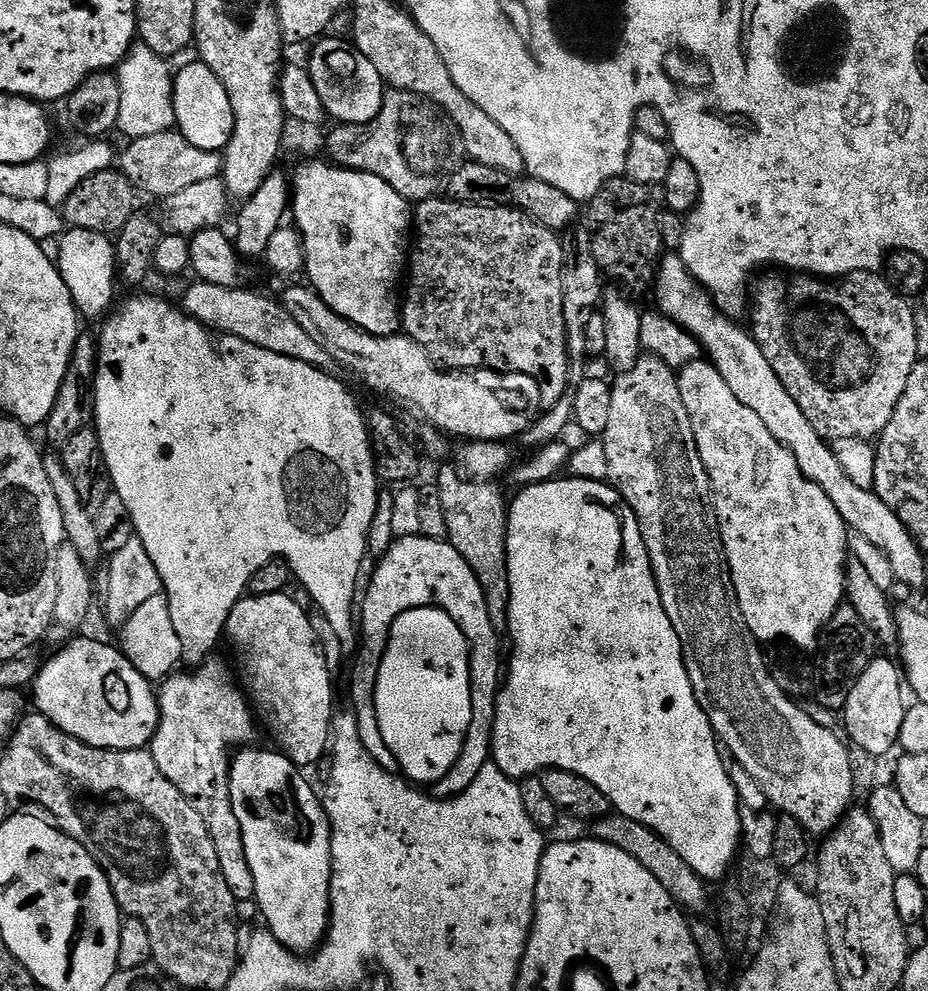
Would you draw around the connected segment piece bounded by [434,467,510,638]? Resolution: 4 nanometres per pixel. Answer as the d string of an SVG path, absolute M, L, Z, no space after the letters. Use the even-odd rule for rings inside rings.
M455 467L444 468L440 477L434 480L436 489L442 498L442 510L446 510L446 530L448 543L466 558L470 570L474 570L474 578L478 578L478 586L482 586L482 594L486 598L486 610L490 614L490 622L494 626L497 637L508 636L508 611L510 610L510 578L508 577L508 510L509 501L504 501L496 482L464 478L460 481L461 473Z

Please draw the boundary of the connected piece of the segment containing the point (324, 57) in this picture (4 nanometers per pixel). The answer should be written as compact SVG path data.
M320 38L311 45L312 57L306 60L306 67L314 90L322 102L325 113L333 116L340 124L365 124L375 118L384 105L386 85L384 79L374 70L370 58L356 49L355 44L344 40Z

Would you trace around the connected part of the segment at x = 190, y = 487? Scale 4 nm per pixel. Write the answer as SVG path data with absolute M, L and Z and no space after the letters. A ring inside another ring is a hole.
M136 296L136 297L134 297L134 298L133 298L133 300L128 300L128 301L126 301L126 302L125 302L125 304L124 304L124 305L122 305L122 306L121 306L121 308L120 308L120 309L118 309L118 310L117 310L117 312L116 312L116 313L114 313L114 314L113 314L113 316L112 316L112 317L110 317L110 318L109 318L109 320L108 320L108 321L106 321L106 322L105 322L105 324L104 324L104 329L102 329L102 330L101 330L101 332L98 332L98 351L97 351L97 353L96 353L96 414L95 414L95 417L94 417L94 427L95 427L95 430L96 430L96 433L98 433L98 435L99 435L99 436L100 436L100 449L101 449L101 450L102 450L102 454L103 454L103 455L104 455L104 461L105 461L105 462L106 462L106 466L107 466L107 467L108 467L108 478L109 478L109 480L111 480L111 481L112 481L112 487L113 487L113 489L114 489L114 490L115 490L115 491L116 491L116 493L118 493L118 494L119 494L119 496L120 496L120 497L121 497L121 498L122 498L122 502L126 502L126 510L130 510L130 518L131 518L131 519L132 519L132 527L133 527L133 529L134 529L134 534L135 534L135 535L136 535L136 536L137 536L137 538L139 538L139 539L140 539L140 541L141 541L141 542L142 542L142 546L146 546L146 550L147 550L147 552L148 552L148 553L149 553L149 554L150 554L150 558L151 558L151 560L153 560L153 562L154 562L154 567L156 567L156 568L157 568L157 570L158 570L158 574L159 574L159 575L160 575L160 577L161 577L161 578L162 578L162 586L163 586L163 587L164 587L164 590L163 590L163 595L165 595L165 596L167 596L167 597L168 597L168 605L169 605L169 606L170 606L170 619L172 619L172 620L173 620L173 622L174 622L174 630L175 630L175 631L176 631L176 633L177 633L177 634L178 634L178 642L182 642L182 661L183 661L183 663L184 663L184 664L185 664L185 665L188 665L188 666L199 666L199 665L201 665L201 664L203 664L203 663L204 663L204 661L205 661L205 660L207 660L207 659L209 659L209 656L210 656L210 655L211 655L211 654L212 654L212 653L215 653L215 652L212 652L212 651L214 651L214 650L215 650L215 648L216 648L216 643L218 643L218 642L219 642L219 640L222 640L222 637L223 637L223 636L224 636L224 635L225 635L225 632L226 632L226 629L227 629L227 627L228 627L228 619L229 619L229 618L230 618L230 614L231 614L231 613L232 613L232 607L233 607L233 606L234 606L234 605L235 605L235 604L237 604L237 603L238 603L238 601L240 601L240 599L242 599L242 597L243 597L243 596L244 596L244 595L245 595L245 592L246 592L246 589L247 589L247 586L248 586L248 583L249 583L249 582L250 582L250 578L251 578L251 577L252 577L252 576L253 576L253 575L254 575L254 573L256 573L256 571L258 571L258 570L259 570L259 568L261 568L261 567L262 567L262 566L263 566L263 564L264 564L264 563L265 563L265 562L267 562L267 560L274 560L274 559L277 559L277 558L279 558L279 559L281 559L281 560L283 560L283 561L284 561L284 563L285 563L285 564L287 564L287 565L288 565L288 567L289 567L289 568L291 568L291 569L292 569L292 574L293 574L293 577L295 577L295 579L296 579L296 580L297 580L297 581L298 581L298 583L299 583L299 584L300 584L300 585L301 585L301 586L303 586L303 588L304 588L304 591L305 591L305 593L306 593L306 596L307 596L307 599L309 599L309 598L310 598L310 599L312 599L312 600L313 600L313 602L314 602L314 603L316 603L316 604L317 604L317 606L318 606L318 607L320 607L320 608L317 608L317 609L319 609L319 611L320 611L320 612L321 612L321 613L322 613L322 615L323 615L323 616L324 616L324 617L325 617L325 618L326 618L326 622L330 622L330 626L334 626L334 634L335 634L335 635L336 635L336 637L337 637L337 638L338 638L338 642L339 642L339 643L340 643L340 646L341 646L341 649L344 649L344 650L348 650L348 648L352 648L352 647L354 647L354 648L353 648L353 649L355 649L355 648L356 648L356 647L357 647L357 644L358 644L358 624L357 624L357 621L356 621L356 620L355 620L355 619L354 619L354 612L353 612L353 616L352 616L352 607L354 607L354 606L355 606L355 604L356 604L356 607L357 607L357 604L358 604L358 592L357 592L357 596L356 596L356 579L358 579L358 578L359 578L359 576L360 576L360 567L362 567L362 566L363 566L363 564L364 564L364 560L365 560L365 561L366 561L366 557L367 557L367 556L368 556L368 531L369 531L369 530L370 530L370 522L374 522L374 510L375 510L375 509L376 509L376 497L377 497L377 495L378 495L378 487L377 487L377 488L376 488L376 484L377 484L377 485L378 485L378 477L377 477L377 475L376 475L376 461L375 461L375 459L374 459L374 453L373 453L373 451L372 451L372 442L371 442L371 440L369 440L369 438L368 438L368 421L367 421L367 419L366 419L366 416L365 416L365 413L364 413L364 412L363 412L363 411L362 411L362 412L361 412L361 413L360 413L360 408L359 408L359 406L358 406L358 405L356 405L356 400L355 400L355 398L354 398L354 397L352 397L352 396L351 396L351 394L350 394L350 393L348 393L348 388L347 388L347 386L346 386L346 385L344 385L344 384L343 384L343 382L342 382L342 381L340 381L340 380L335 380L335 378L334 378L334 377L332 377L332 376L331 376L331 375L332 375L332 374L333 374L333 373L332 373L332 372L331 372L331 371L328 371L328 370L325 370L325 369L322 369L322 368L315 368L315 367L314 367L314 366L310 366L310 365L309 365L309 364L307 364L307 363L306 363L306 362L298 362L298 361L297 361L297 360L295 360L295 359L294 359L294 358L286 358L286 357L285 357L285 356L283 356L283 355L282 355L282 354L274 354L274 353L273 353L273 352L271 352L271 351L270 351L270 350L266 350L266 349L265 349L265 348L263 348L263 347L262 347L262 346L254 346L254 345L253 345L253 344L251 344L251 343L250 343L250 342L246 342L246 341L245 341L245 340L243 340L243 339L242 339L242 338L238 338L238 337L237 337L237 336L225 336L225 335L224 335L224 333L223 333L223 332L217 332L217 331L215 331L215 330L213 330L213 329L211 329L211 328L207 328L207 326L205 326L205 325L204 325L204 324L199 324L199 322L198 322L198 321L197 321L197 320L195 320L195 318L193 318L193 316L189 316L189 315L188 315L188 313L187 313L187 312L185 312L185 311L184 311L184 309L183 309L183 307L180 307L180 306L177 306L177 305L176 305L176 308L175 308L175 306L174 306L174 305L172 305L172 304L171 304L171 302L170 302L170 301L168 301L168 300L159 300L159 298L158 298L158 297L156 297L156 296Z

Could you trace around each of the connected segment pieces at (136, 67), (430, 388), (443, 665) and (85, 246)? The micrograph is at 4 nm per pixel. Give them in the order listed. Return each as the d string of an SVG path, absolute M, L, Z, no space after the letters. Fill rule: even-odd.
M136 42L132 49L124 55L118 65L120 89L122 90L122 110L118 110L116 128L129 141L146 138L151 134L162 134L175 125L173 73L168 73L169 61L165 57L154 54L150 46Z
M311 287L288 288L282 295L282 303L289 312L298 313L309 332L320 341L320 345L332 355L337 365L349 368L356 376L361 376L376 391L385 392L404 404L409 404L416 412L421 412L428 419L427 423L441 433L449 432L452 436L461 436L461 441L498 440L511 441L511 436L519 437L529 424L541 415L540 387L533 376L523 376L517 372L502 373L495 370L445 370L428 357L428 351L409 336L375 336L361 328L355 328L346 318L342 318Z
M446 608L446 616L440 612L432 612L432 610L424 610L424 612L414 612L404 616L396 630L394 630L394 638L392 638L392 646L386 658L386 664L382 668L382 676L380 676L380 684L378 684L378 706L384 708L384 714L380 718L384 718L384 726L388 728L388 740L392 736L394 742L394 732L398 728L408 728L410 724L416 722L416 726L420 724L420 748L396 748L402 750L403 766L408 768L407 779L416 786L425 786L424 784L439 783L441 778L445 776L455 761L458 760L458 754L462 754L462 746L466 742L466 734L470 730L470 717L474 714L474 705L472 705L473 691L472 680L470 678L470 657L472 650L469 648L471 640L468 638L467 632L464 632L463 625L456 620L456 616L452 616L452 608ZM386 708L414 708L414 710L432 710L436 708L436 738L434 738L434 730L432 730L432 716L428 720L428 712L426 716L422 716L422 712L418 712L420 716L404 716L404 714L388 714Z
M69 227L59 237L60 256L58 267L66 286L72 295L72 301L81 313L88 316L100 316L112 304L118 289L116 270L116 250L113 241L107 235L80 228Z

